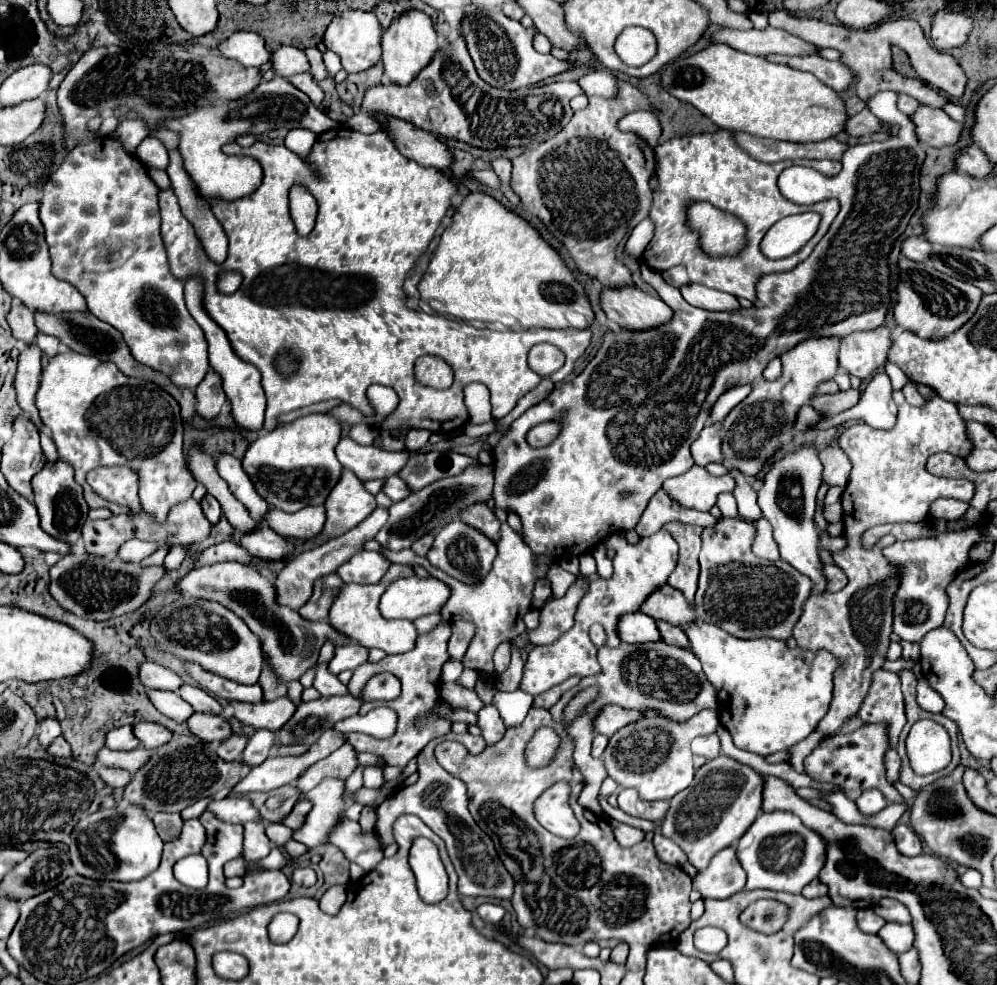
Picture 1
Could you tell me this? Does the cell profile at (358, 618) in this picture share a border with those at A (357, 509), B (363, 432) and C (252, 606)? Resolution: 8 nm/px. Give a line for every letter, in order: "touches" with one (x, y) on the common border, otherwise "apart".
A: apart
B: apart
C: touches (338, 629)

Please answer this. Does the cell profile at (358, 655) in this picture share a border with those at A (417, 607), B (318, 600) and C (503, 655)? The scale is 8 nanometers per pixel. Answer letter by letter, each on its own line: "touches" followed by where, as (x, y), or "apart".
A: apart
B: apart
C: apart

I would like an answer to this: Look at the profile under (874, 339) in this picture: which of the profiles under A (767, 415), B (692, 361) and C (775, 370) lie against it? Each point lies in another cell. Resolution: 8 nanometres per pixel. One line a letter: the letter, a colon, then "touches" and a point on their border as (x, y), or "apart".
A: touches (838, 354)
B: touches (862, 330)
C: apart

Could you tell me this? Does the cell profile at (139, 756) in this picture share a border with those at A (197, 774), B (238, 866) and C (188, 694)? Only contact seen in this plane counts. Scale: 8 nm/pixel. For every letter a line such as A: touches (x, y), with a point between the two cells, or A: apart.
A: touches (144, 762)
B: apart
C: apart

